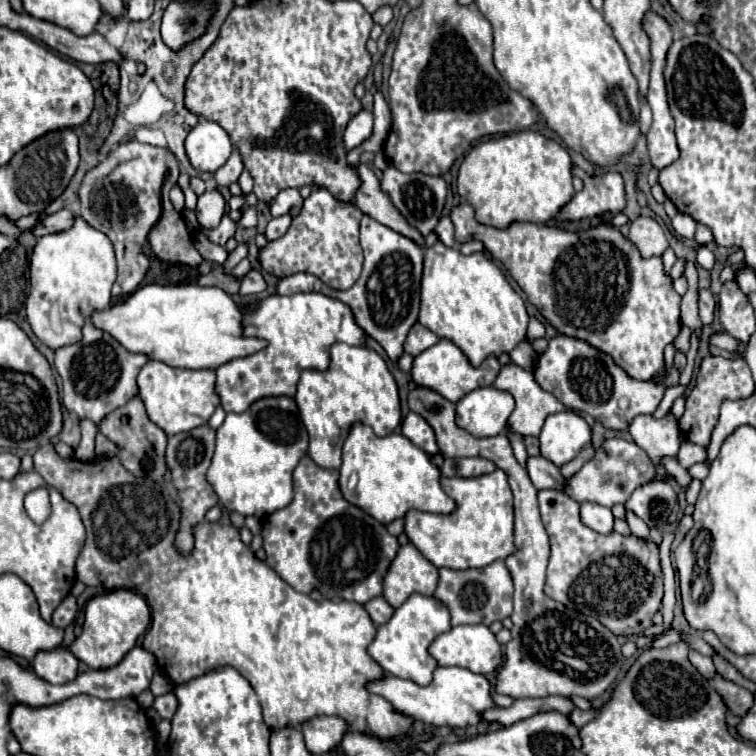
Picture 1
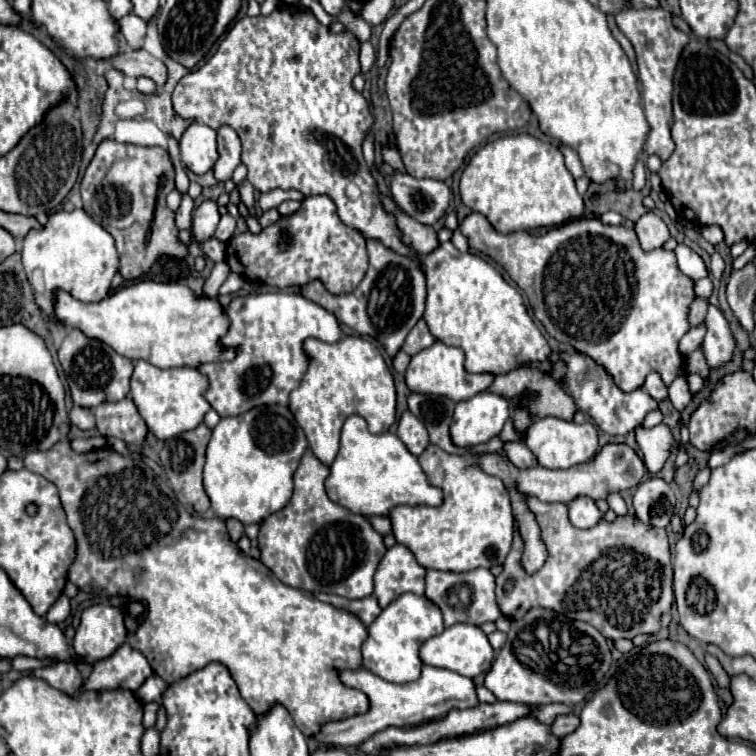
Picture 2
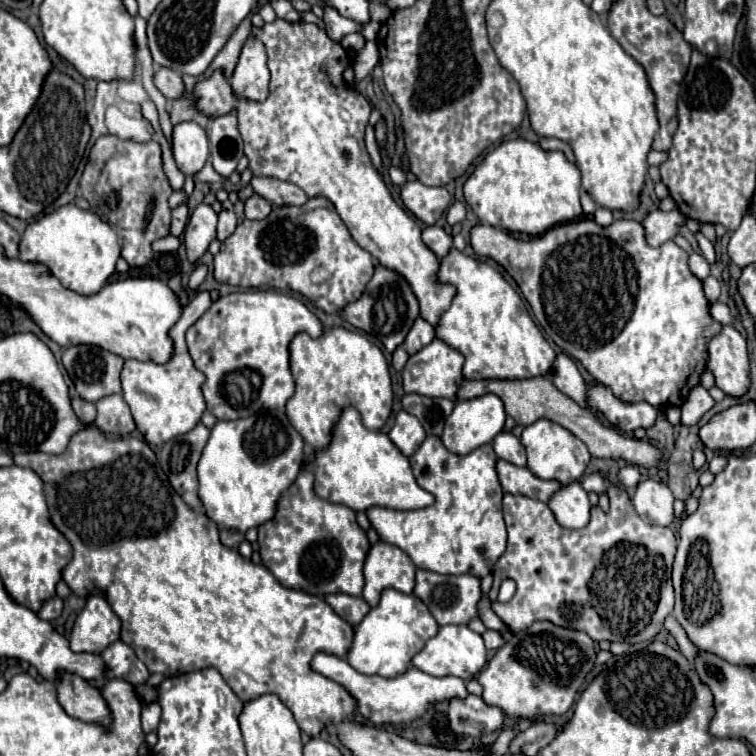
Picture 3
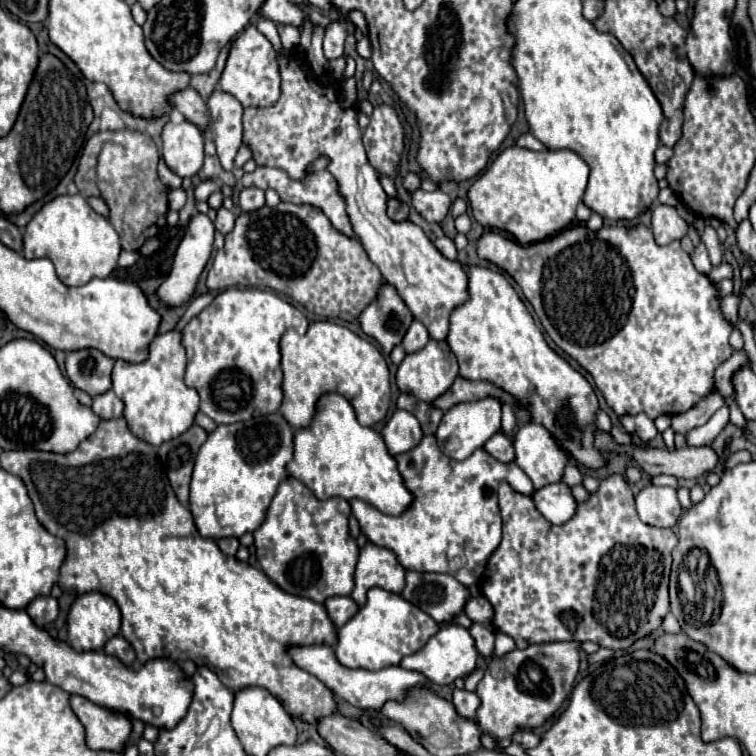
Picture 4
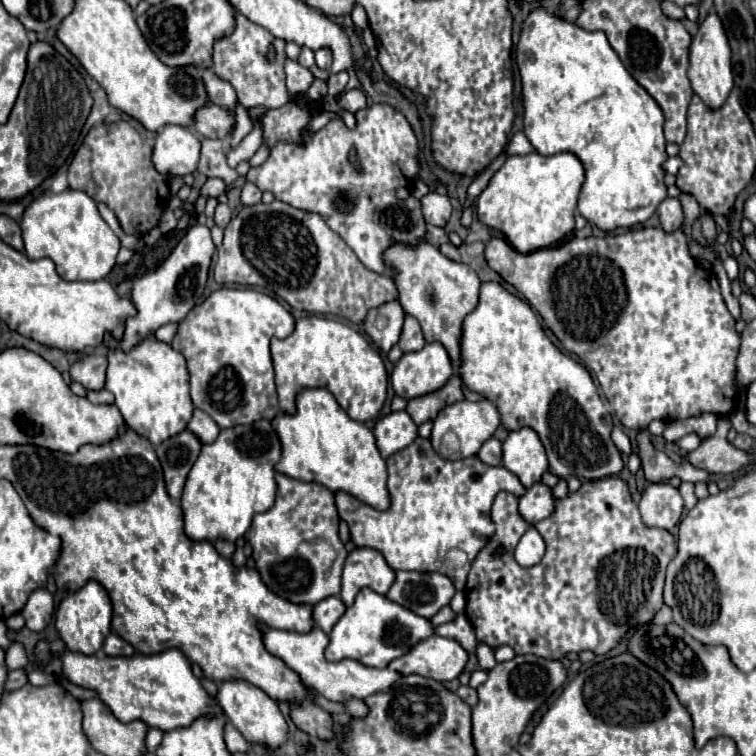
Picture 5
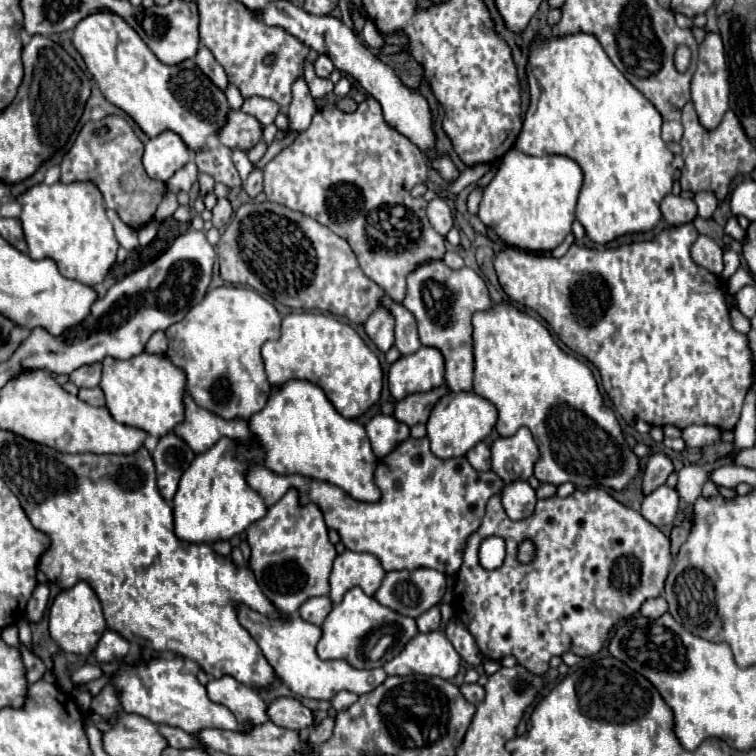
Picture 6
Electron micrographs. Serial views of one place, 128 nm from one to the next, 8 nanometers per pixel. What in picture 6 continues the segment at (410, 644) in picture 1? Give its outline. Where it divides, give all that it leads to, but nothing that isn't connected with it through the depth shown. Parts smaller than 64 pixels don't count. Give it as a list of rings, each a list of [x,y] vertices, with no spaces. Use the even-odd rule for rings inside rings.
[[[352,588],[344,594],[344,600],[332,608],[328,618],[322,624],[322,638],[318,642],[318,656],[322,660],[330,658],[342,658],[348,660],[354,668],[378,668],[384,666],[388,660],[398,656],[404,646],[418,634],[418,626],[414,618],[402,616],[388,606],[382,606],[376,598],[366,596],[362,588]],[[386,638],[384,652],[380,656],[372,658],[372,652],[378,646],[378,642]]]

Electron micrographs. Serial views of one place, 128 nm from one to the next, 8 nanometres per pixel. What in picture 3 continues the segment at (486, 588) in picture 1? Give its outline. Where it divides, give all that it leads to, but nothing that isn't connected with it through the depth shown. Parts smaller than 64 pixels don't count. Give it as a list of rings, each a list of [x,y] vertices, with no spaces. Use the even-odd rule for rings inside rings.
[[[418,570],[416,572],[416,588],[414,594],[428,604],[432,616],[440,626],[446,624],[468,624],[472,618],[480,616],[478,602],[482,600],[482,588],[480,588],[480,578],[472,574],[462,574],[462,576],[444,576],[428,570]]]

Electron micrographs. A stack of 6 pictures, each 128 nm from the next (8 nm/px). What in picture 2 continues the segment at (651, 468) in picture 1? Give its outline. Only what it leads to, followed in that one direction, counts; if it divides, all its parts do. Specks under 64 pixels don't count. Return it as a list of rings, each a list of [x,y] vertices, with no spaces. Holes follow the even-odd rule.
[[[606,444],[600,448],[600,452],[584,462],[584,464],[576,464],[568,470],[548,470],[548,468],[528,468],[528,470],[516,470],[504,456],[500,454],[484,454],[478,458],[480,468],[486,474],[494,474],[498,478],[502,478],[502,482],[506,486],[522,486],[524,484],[524,494],[528,496],[536,496],[544,502],[566,502],[570,504],[574,498],[578,496],[588,496],[592,500],[606,500],[608,494],[612,492],[622,492],[628,488],[634,488],[640,484],[646,466],[642,462],[642,458],[626,444]]]

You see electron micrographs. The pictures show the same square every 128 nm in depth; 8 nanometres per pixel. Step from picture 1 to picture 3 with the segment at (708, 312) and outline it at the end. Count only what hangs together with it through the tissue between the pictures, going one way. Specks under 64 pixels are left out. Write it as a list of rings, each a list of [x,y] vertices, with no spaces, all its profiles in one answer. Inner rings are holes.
[[[734,326],[722,330],[708,342],[708,370],[716,378],[716,386],[732,396],[748,390],[748,352],[746,340]]]

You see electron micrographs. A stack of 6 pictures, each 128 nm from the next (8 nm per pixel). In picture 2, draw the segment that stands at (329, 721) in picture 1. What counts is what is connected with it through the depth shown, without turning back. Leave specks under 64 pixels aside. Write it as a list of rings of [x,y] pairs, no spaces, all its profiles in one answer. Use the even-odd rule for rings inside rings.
[[[424,666],[420,680],[406,682],[406,684],[394,684],[388,682],[370,670],[358,670],[358,672],[342,672],[340,680],[346,686],[362,690],[370,698],[370,710],[360,716],[352,716],[346,720],[326,722],[322,724],[320,732],[314,734],[314,738],[324,746],[358,746],[372,734],[388,728],[388,726],[418,726],[422,722],[432,722],[438,718],[444,718],[452,708],[474,708],[480,704],[476,696],[476,684],[472,678],[460,676],[458,672],[446,670],[446,668],[432,668]]]

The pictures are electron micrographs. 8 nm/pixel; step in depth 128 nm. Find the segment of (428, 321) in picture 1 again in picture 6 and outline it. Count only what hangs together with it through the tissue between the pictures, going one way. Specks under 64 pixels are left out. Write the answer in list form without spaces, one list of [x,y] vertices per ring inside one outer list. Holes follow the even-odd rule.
[[[508,302],[492,304],[492,308],[472,316],[472,344],[474,344],[474,392],[490,400],[498,408],[496,430],[500,436],[512,436],[520,426],[526,426],[542,458],[536,462],[534,476],[540,482],[564,484],[572,482],[578,488],[612,488],[624,490],[638,472],[638,458],[626,446],[620,424],[610,408],[604,408],[602,394],[590,368],[574,356],[562,352],[544,324],[536,318],[516,310]]]

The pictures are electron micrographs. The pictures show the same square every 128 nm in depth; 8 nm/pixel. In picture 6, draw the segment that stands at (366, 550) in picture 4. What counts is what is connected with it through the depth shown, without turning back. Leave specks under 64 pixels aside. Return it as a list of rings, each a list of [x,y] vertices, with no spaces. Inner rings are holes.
[[[346,550],[334,560],[334,568],[330,574],[330,598],[334,604],[340,604],[344,592],[354,586],[360,586],[368,596],[374,596],[384,576],[386,570],[374,554]]]

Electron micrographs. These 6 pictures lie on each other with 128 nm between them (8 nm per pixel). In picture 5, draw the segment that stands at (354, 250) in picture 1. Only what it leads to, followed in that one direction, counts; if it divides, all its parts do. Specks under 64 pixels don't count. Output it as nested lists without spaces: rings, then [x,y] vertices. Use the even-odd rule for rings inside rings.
[[[274,200],[272,204],[244,206],[224,230],[224,244],[218,250],[218,262],[214,266],[214,280],[218,284],[242,284],[268,288],[296,310],[310,314],[334,314],[354,324],[360,324],[370,308],[376,308],[388,300],[396,300],[396,286],[390,276],[368,270],[352,248],[328,228],[324,218],[314,212],[298,210],[290,204]]]

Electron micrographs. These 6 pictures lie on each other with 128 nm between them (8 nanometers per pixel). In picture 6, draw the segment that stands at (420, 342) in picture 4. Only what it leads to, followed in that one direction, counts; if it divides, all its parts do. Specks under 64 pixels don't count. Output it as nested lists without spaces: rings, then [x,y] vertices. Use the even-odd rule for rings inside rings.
[[[384,298],[382,306],[390,308],[390,312],[394,312],[394,318],[396,318],[396,328],[394,328],[396,330],[396,344],[394,346],[402,354],[416,352],[422,344],[420,344],[420,338],[418,338],[418,328],[416,328],[414,316],[402,304],[396,304],[390,298]]]

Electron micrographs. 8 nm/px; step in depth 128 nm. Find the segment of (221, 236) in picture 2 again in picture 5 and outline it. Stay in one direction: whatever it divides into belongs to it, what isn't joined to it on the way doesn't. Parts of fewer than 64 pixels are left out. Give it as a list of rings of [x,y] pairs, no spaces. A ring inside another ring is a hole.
[[[218,204],[218,208],[216,208],[216,216],[214,216],[216,226],[226,228],[228,222],[230,222],[230,218],[232,218],[232,210],[230,210],[230,206],[228,206],[228,204]]]

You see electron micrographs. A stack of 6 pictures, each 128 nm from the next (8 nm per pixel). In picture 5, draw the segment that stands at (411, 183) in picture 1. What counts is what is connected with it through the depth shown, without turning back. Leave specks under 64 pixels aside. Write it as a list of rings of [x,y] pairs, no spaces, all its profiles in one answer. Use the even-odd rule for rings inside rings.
[[[428,192],[420,202],[422,202],[424,220],[426,220],[428,224],[444,226],[444,224],[448,222],[450,212],[452,212],[452,206],[450,206],[448,196],[438,194],[438,192]]]

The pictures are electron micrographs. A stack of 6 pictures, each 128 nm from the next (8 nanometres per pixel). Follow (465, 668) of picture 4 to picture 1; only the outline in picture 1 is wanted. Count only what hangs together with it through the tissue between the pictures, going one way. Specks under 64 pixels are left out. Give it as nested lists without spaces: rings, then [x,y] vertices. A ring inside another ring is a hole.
[[[482,624],[456,626],[450,632],[440,634],[432,642],[430,654],[436,658],[436,662],[440,666],[460,666],[460,668],[468,668],[468,670],[472,670],[476,674],[492,674],[502,664],[502,646],[498,644],[498,640],[490,632],[490,628],[482,626]]]

